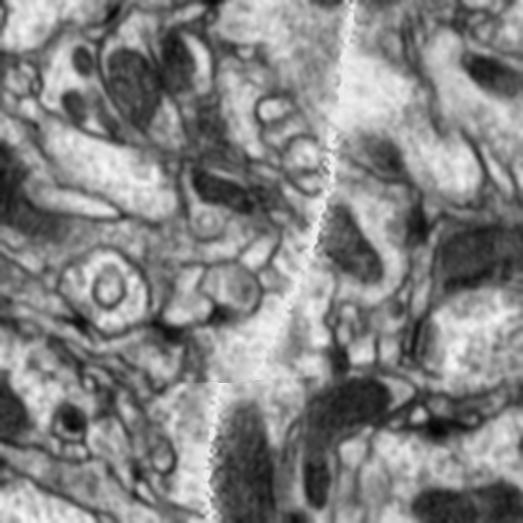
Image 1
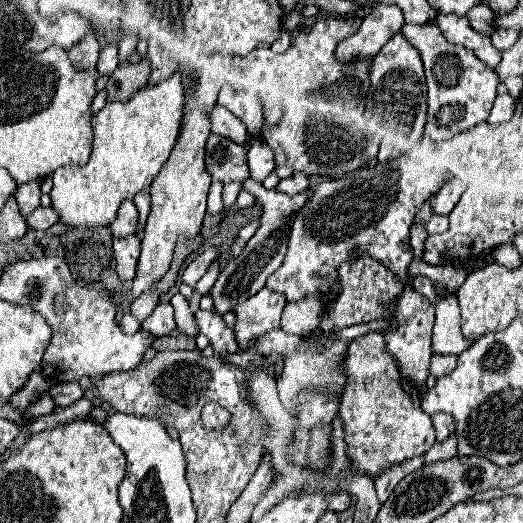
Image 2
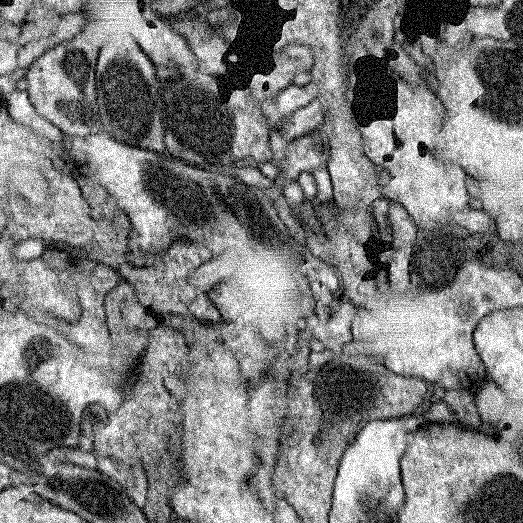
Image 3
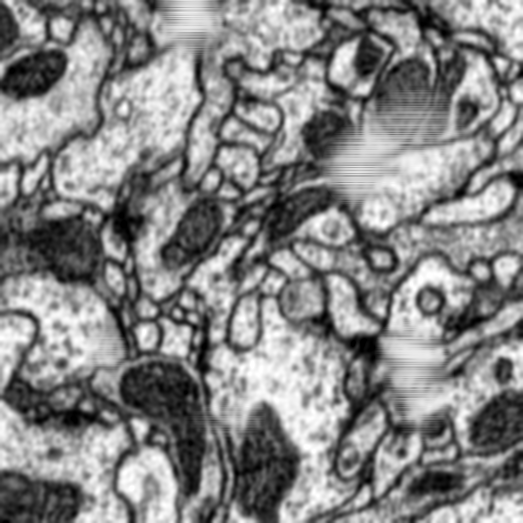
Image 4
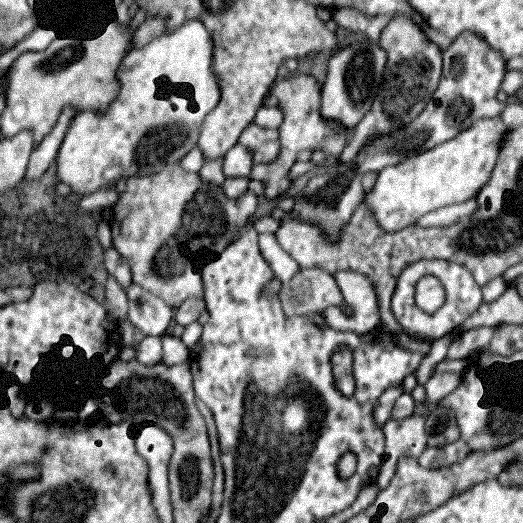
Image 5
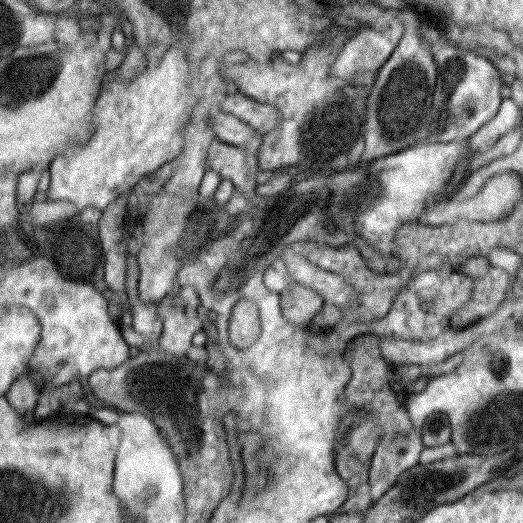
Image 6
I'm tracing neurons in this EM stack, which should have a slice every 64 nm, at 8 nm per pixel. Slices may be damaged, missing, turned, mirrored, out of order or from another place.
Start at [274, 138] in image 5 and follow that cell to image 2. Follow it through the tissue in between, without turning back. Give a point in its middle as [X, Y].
[225, 124]

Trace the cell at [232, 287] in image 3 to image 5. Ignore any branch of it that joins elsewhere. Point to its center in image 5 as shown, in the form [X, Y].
[312, 291]

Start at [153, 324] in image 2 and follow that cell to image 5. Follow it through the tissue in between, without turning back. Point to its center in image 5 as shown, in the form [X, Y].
[151, 352]

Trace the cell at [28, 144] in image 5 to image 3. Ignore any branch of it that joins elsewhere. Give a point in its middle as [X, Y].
[511, 226]

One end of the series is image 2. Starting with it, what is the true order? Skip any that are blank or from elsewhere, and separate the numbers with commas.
2, 3, 6, 4, 1, 5

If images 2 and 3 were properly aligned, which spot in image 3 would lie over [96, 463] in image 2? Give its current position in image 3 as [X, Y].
[427, 467]

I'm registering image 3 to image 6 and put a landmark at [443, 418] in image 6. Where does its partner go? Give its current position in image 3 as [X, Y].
[87, 411]

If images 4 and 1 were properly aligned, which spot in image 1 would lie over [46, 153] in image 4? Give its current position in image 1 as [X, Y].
[490, 159]

